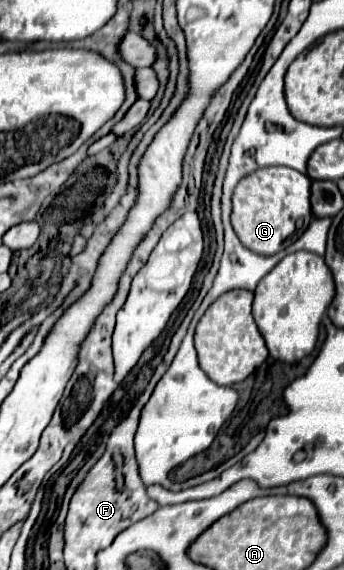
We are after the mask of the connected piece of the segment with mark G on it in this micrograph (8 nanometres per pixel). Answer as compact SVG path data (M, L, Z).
M263 167L243 177L233 191L231 225L239 241L253 253L275 255L313 221L309 205L311 179L291 167Z

